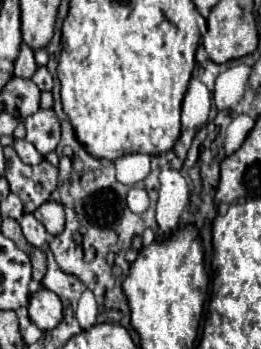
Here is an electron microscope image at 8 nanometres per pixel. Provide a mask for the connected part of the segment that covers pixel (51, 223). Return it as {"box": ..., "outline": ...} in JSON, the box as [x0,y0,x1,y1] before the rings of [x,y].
{"box":[34,200,64,236],"outline":[[[48,200],[40,208],[36,208],[34,216],[44,224],[48,234],[52,234],[52,236],[56,236],[64,230],[64,208],[62,208],[62,204],[58,204],[54,200]]]}

